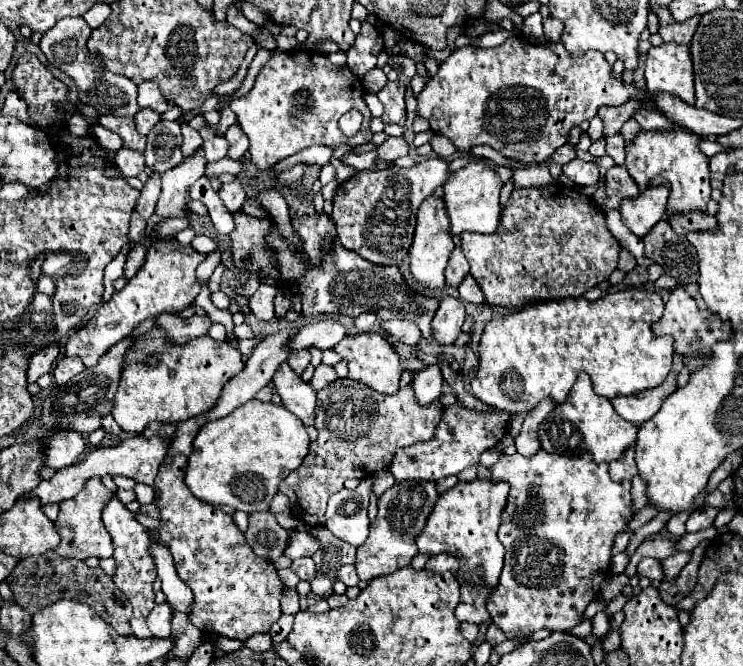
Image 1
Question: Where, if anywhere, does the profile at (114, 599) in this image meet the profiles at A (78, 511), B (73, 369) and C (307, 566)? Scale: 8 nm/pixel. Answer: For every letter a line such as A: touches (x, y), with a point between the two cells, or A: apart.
A: touches (66, 556)
B: apart
C: apart

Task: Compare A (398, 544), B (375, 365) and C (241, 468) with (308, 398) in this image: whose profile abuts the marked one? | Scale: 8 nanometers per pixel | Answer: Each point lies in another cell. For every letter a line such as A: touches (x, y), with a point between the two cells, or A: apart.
A: apart
B: apart
C: touches (293, 414)

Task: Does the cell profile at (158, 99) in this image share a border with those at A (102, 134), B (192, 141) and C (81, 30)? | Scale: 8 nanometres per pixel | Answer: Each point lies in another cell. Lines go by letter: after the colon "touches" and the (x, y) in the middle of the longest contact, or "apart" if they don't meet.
A: apart
B: apart
C: touches (136, 97)

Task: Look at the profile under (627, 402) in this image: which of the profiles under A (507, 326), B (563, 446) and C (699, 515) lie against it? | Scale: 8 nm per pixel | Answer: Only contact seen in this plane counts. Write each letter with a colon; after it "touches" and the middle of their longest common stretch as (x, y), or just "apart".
A: touches (642, 390)
B: touches (621, 416)
C: apart

